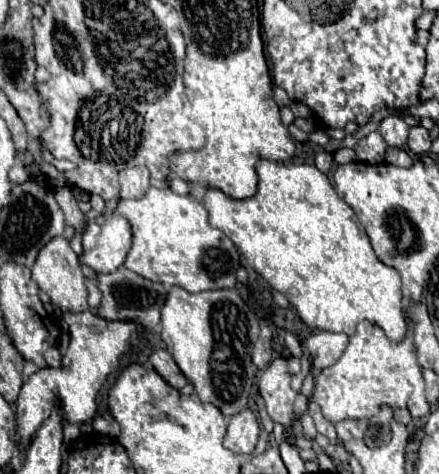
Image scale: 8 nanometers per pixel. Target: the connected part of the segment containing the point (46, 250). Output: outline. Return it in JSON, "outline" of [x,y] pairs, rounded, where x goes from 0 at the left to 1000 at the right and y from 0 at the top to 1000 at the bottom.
{"outline":[[[123,500],[91,525],[82,555],[73,563],[73,589],[87,597],[87,605],[96,614],[109,618],[118,639],[128,648],[137,648],[141,656],[191,656],[191,652],[200,652],[200,639],[196,639],[200,610],[191,601],[191,580],[182,572],[173,534],[164,530],[159,513],[146,500]]]}

